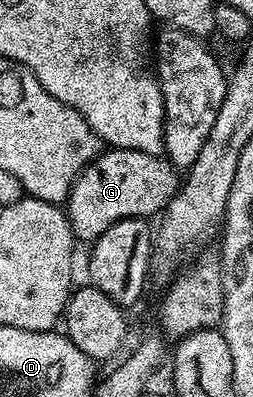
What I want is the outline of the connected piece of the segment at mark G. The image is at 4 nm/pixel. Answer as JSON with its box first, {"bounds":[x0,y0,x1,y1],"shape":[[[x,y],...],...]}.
{"bounds":[66,147,181,242],"shape":[[[109,147],[88,163],[72,184],[66,201],[72,235],[77,241],[94,242],[111,224],[120,220],[155,217],[174,199],[181,183],[178,169],[163,155]]]}

